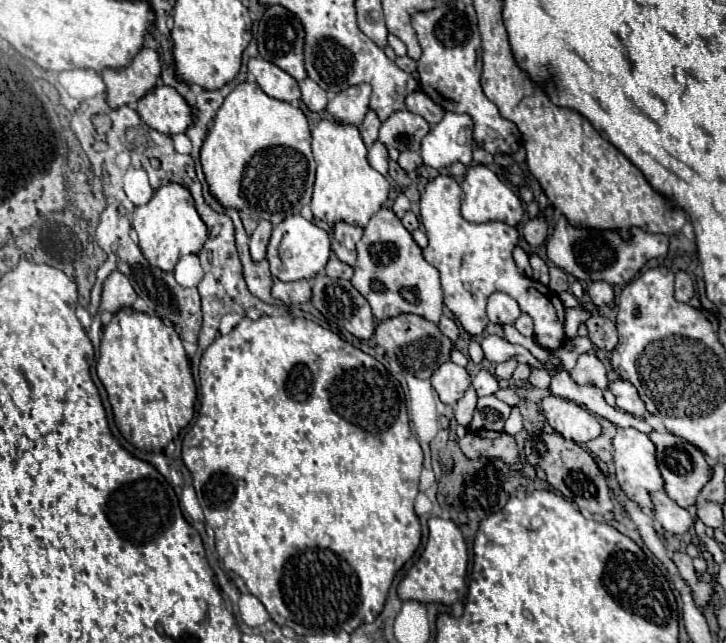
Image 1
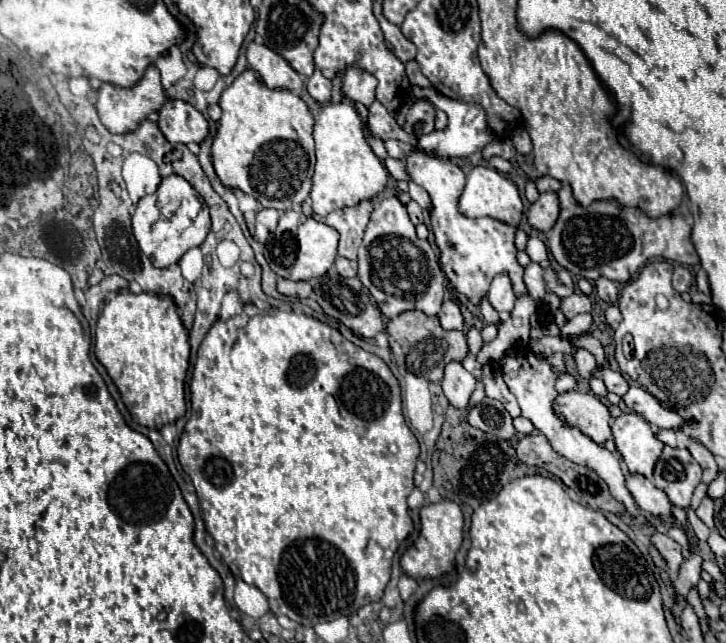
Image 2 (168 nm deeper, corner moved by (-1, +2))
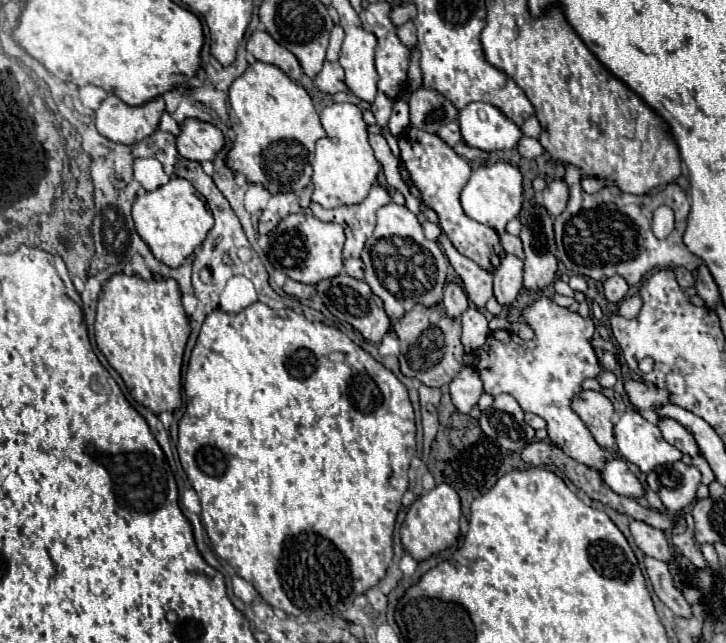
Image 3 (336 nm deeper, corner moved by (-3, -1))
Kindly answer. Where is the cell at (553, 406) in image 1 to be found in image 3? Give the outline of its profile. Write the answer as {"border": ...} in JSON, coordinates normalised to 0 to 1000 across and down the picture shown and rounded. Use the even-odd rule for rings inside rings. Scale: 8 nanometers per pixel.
{"border":[[[803,608],[789,621],[789,639],[800,649],[820,686],[839,698],[847,692],[844,680],[844,630],[825,608]]]}

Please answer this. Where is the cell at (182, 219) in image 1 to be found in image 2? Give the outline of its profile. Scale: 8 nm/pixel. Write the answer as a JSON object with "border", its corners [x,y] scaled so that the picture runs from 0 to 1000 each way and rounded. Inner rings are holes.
{"border":[[[244,271],[225,277],[225,283],[211,302],[194,308],[186,320],[186,333],[180,342],[183,342],[183,367],[189,370],[194,392],[216,417],[230,417],[236,411],[244,411],[247,401],[260,386],[280,379],[291,355],[288,323],[282,311],[252,274]]]}

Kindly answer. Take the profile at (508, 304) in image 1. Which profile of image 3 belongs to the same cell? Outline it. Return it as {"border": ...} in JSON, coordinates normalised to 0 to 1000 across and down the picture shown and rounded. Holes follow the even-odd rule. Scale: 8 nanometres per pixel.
{"border":[[[696,397],[690,403],[690,415],[679,425],[679,456],[690,477],[704,477],[715,456],[720,437],[720,409],[709,397]]]}

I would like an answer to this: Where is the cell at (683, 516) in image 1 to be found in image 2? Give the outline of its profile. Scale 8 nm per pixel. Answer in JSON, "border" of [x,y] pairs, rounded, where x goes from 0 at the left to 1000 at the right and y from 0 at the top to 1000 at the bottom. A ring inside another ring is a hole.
{"border":[[[864,737],[861,753],[880,790],[899,802],[908,802],[916,812],[924,809],[924,781],[919,778],[919,768],[902,759],[902,753],[894,743],[883,737]]]}

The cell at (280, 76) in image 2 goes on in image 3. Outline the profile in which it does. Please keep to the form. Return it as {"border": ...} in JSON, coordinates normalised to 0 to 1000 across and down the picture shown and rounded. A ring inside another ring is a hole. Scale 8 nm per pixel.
{"border":[[[351,48],[343,61],[340,61],[340,79],[362,98],[373,98],[382,101],[387,110],[393,110],[393,117],[398,117],[404,126],[412,126],[417,117],[417,107],[409,95],[409,89],[395,79],[393,73],[387,73],[382,64],[376,64],[376,58],[368,48]]]}

